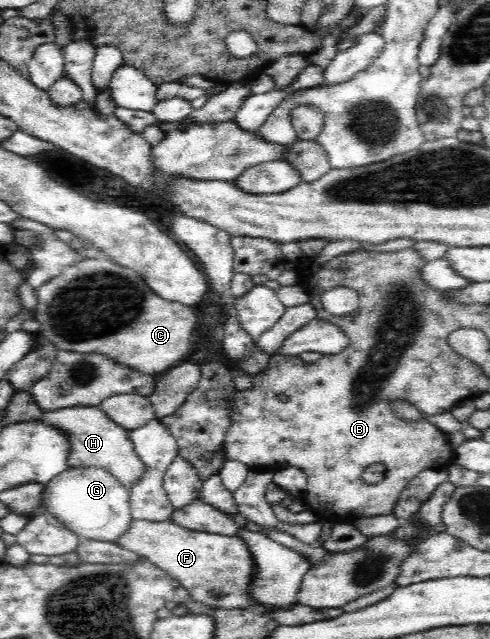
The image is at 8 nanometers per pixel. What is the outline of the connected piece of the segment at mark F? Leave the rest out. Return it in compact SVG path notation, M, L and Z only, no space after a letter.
M172 519L161 522L134 520L116 543L152 562L171 578L178 580L193 601L214 609L257 609L250 597L250 586L256 575L249 547L239 536L223 536L189 530Z

